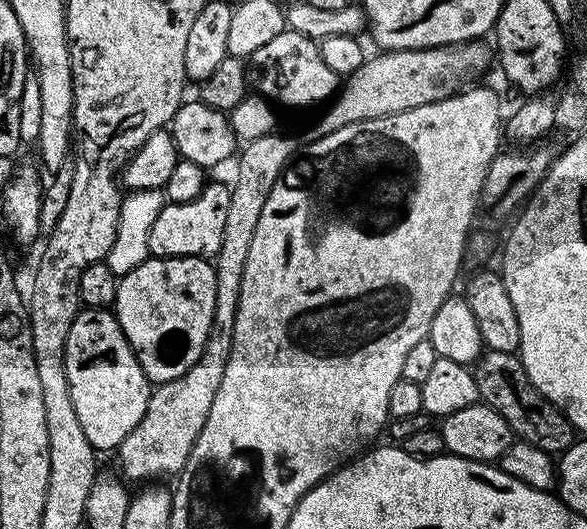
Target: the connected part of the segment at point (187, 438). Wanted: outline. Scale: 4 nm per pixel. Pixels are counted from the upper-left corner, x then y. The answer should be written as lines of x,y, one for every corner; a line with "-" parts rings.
469,41
452,43
449,47
423,47
413,51
381,50
376,53
380,55
373,59
372,56
365,58
364,64
343,80
338,94
321,110
325,111
317,123
304,123
293,131
277,129
266,137
258,137
258,141
247,144
239,152
240,168
236,171
236,183
231,184
232,204
226,217
226,233
222,233
222,249
218,249
214,257
216,292
208,340
198,361
194,361
194,365
190,365
182,377
174,377
174,381
161,383
153,390
146,405
146,413
142,413
142,421
138,421
130,437
120,443
118,471
125,480
160,481
163,475
176,477
184,470
190,449
194,449
194,441
198,441
198,433
202,433
202,425
206,425
206,416
214,406
214,396
222,386
226,361
230,361
242,273
246,269
246,257
250,257
250,241
254,241
258,217
262,217
270,189
274,189
284,168
292,162
297,152
304,144
334,133
334,129
342,129
342,125
385,119
394,113
406,113
418,105
430,105
434,101
448,99
465,85
479,80
476,78
491,63
493,66
494,51
489,44
488,47
484,41

